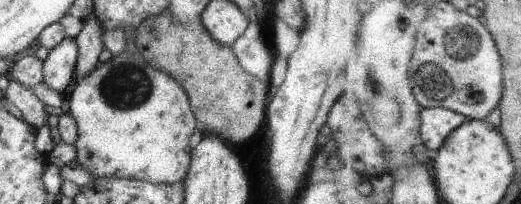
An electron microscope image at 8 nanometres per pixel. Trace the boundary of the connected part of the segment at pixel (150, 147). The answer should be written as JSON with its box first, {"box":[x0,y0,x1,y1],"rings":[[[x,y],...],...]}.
{"box":[59,49,198,187],"rings":[[[135,49],[112,55],[107,62],[99,62],[84,78],[73,82],[69,92],[69,113],[76,123],[75,167],[59,169],[62,180],[82,187],[94,179],[139,180],[150,184],[172,184],[181,181],[190,162],[189,137],[198,128],[188,97],[183,88],[168,75],[163,75],[147,63]]]}

